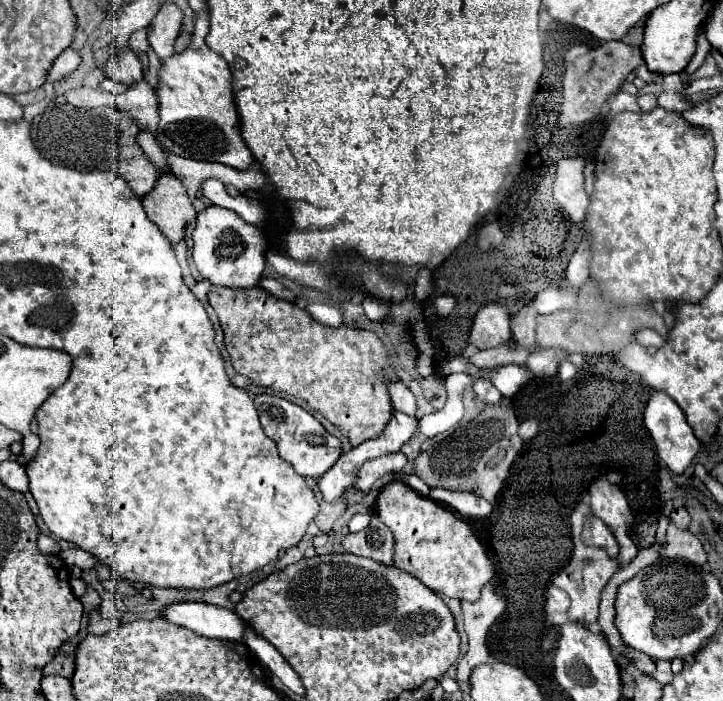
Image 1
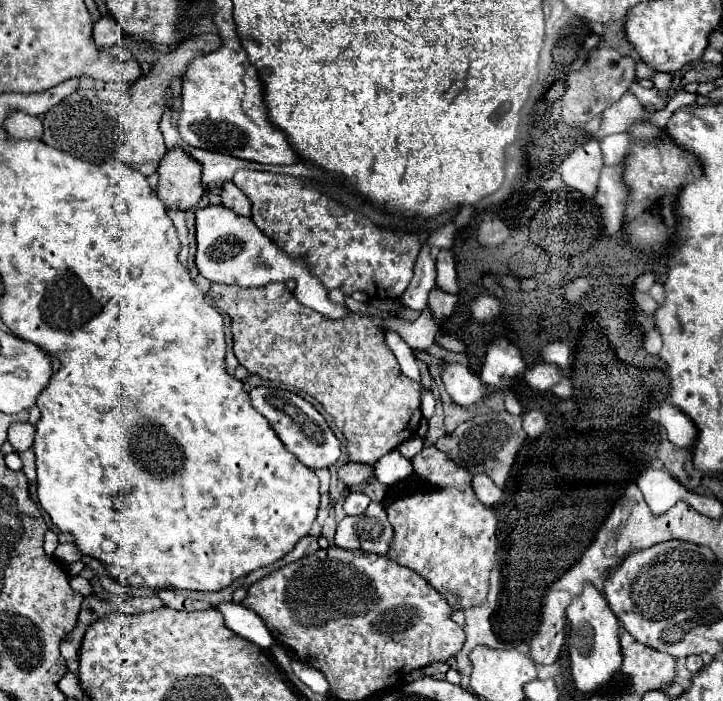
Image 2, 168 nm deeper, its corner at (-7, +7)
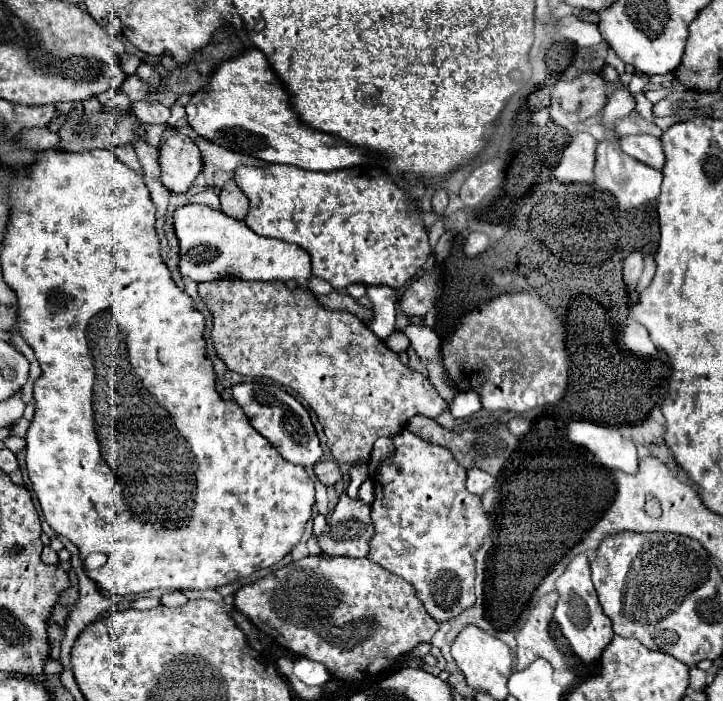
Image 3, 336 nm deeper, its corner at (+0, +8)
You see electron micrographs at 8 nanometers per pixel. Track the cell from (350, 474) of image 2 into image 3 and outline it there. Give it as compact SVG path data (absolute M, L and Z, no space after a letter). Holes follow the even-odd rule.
M334 461L316 463L316 465L314 465L314 473L316 473L318 481L324 483L324 485L334 485L334 483L340 479L340 475L342 475L340 469L338 469L338 465L336 465Z

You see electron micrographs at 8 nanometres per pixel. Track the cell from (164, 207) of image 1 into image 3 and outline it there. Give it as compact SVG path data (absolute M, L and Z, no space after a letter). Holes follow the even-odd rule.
M168 129L160 145L160 169L162 183L168 191L184 193L202 171L202 155L196 143L176 129Z

